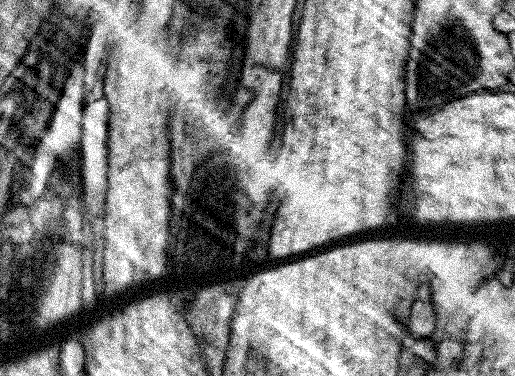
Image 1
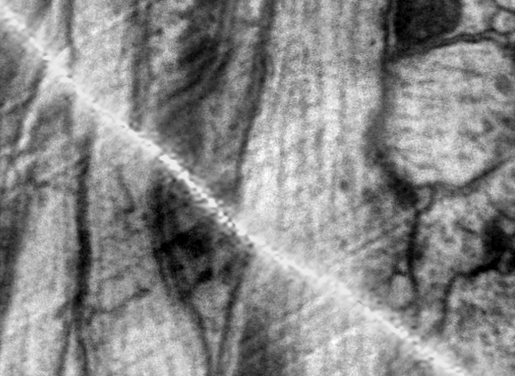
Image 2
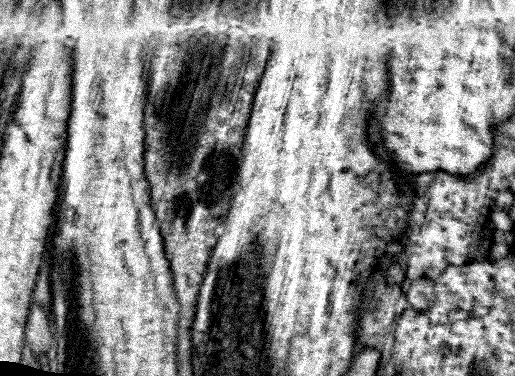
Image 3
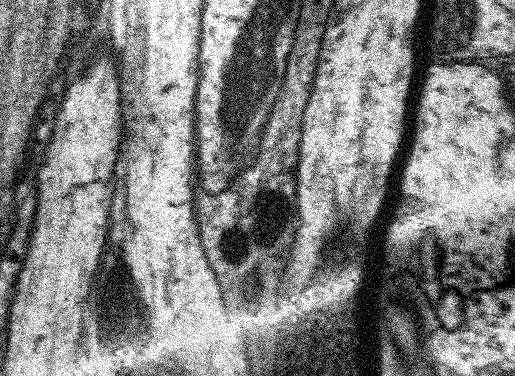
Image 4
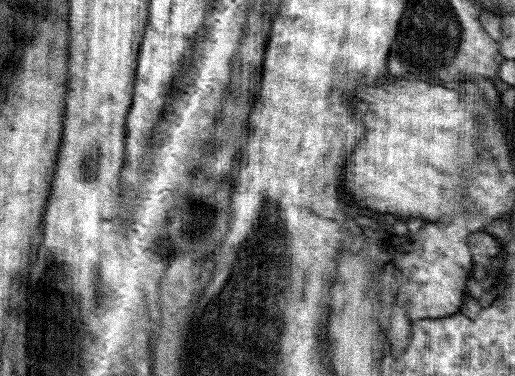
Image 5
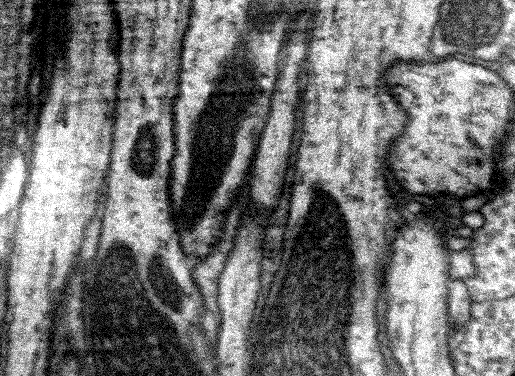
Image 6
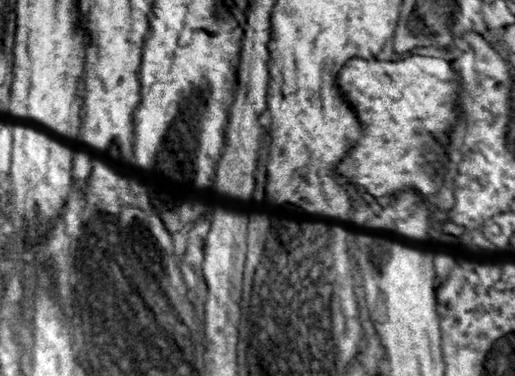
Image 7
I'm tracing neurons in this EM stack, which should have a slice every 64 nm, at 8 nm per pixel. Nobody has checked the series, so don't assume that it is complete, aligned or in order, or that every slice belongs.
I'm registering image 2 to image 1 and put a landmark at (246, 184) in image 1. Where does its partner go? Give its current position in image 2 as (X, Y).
(211, 118)

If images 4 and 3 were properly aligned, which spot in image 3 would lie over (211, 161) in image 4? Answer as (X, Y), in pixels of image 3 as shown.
(161, 120)

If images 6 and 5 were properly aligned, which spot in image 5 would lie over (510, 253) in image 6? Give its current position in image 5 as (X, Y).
(453, 272)

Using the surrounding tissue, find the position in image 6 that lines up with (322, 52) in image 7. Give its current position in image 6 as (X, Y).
(361, 47)

